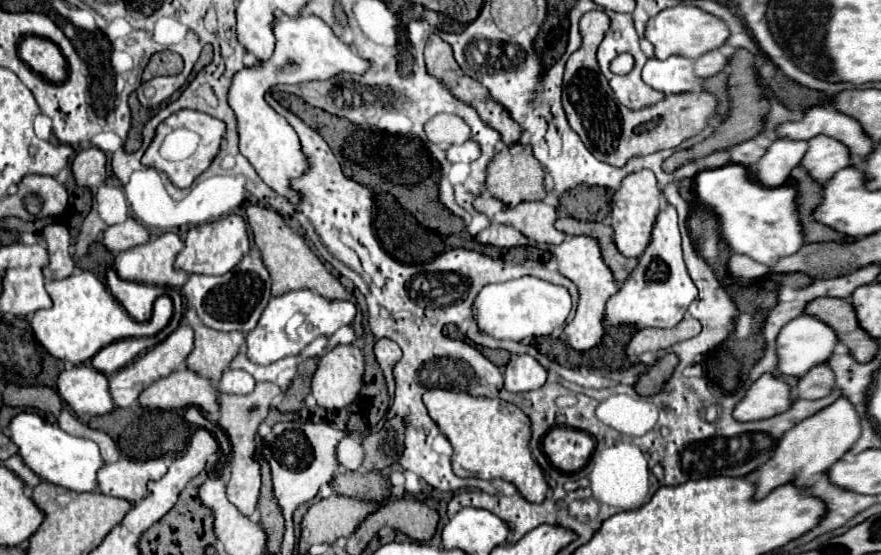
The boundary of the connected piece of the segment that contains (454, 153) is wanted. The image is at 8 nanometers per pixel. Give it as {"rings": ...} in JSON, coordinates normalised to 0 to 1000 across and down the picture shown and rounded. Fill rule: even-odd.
{"rings":[[[530,252],[528,259],[521,263],[512,263],[507,270],[507,285],[512,292],[537,292],[546,281],[546,263],[539,252]]]}

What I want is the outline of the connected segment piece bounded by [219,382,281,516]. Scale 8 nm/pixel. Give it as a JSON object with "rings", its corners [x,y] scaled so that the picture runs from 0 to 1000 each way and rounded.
{"rings":[[[294,688],[285,710],[269,714],[269,710],[249,710],[249,728],[251,728],[251,757],[249,768],[260,782],[262,804],[264,804],[264,850],[258,868],[258,894],[260,901],[278,926],[287,930],[294,908],[294,890],[296,890],[296,840],[289,829],[292,804],[289,804],[289,786],[294,764],[301,757],[308,724],[319,710],[319,699],[310,688]]]}

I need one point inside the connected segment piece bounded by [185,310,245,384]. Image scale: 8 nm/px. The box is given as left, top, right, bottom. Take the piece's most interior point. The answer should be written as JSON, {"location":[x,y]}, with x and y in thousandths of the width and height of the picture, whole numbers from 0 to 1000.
{"location":[242,634]}

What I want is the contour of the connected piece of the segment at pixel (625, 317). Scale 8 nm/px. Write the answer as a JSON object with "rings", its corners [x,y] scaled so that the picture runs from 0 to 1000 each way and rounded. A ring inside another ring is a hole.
{"rings":[[[757,368],[743,400],[743,418],[734,454],[725,465],[721,490],[705,512],[700,530],[696,530],[689,544],[687,569],[691,584],[723,584],[723,587],[741,587],[741,591],[764,591],[771,584],[789,541],[791,519],[778,483],[773,458],[773,422],[768,407],[768,382],[762,368]]]}

